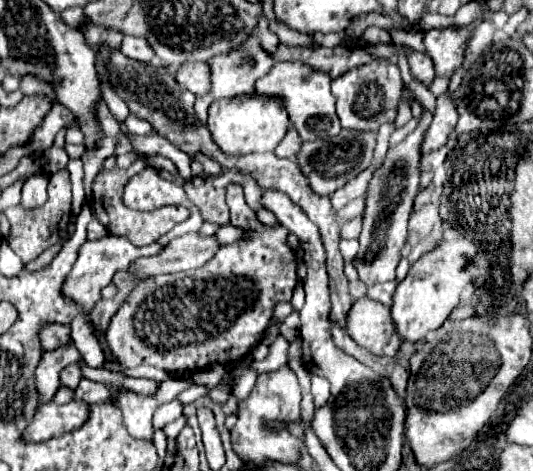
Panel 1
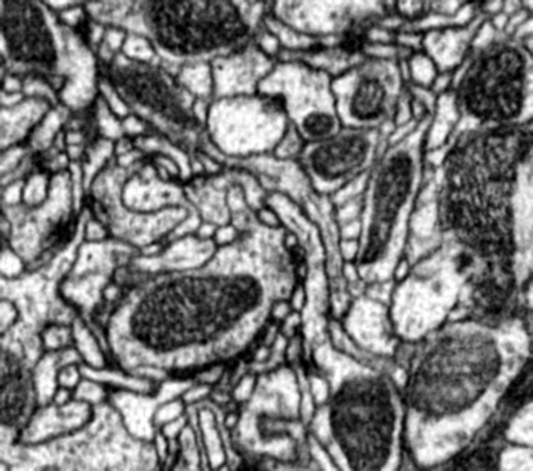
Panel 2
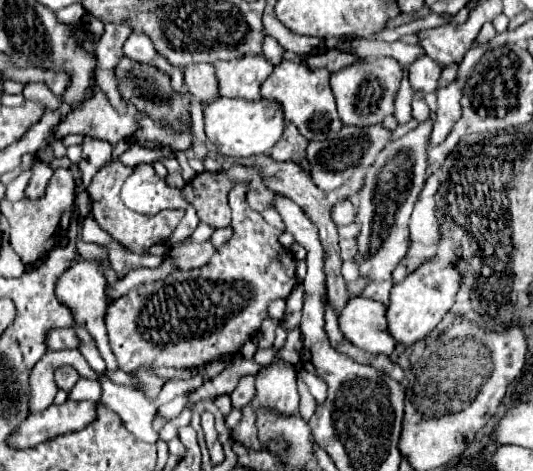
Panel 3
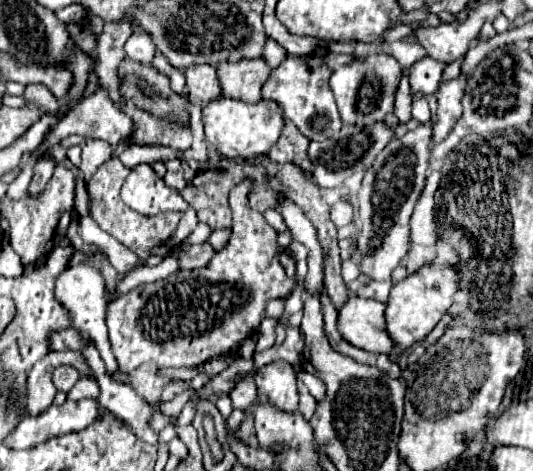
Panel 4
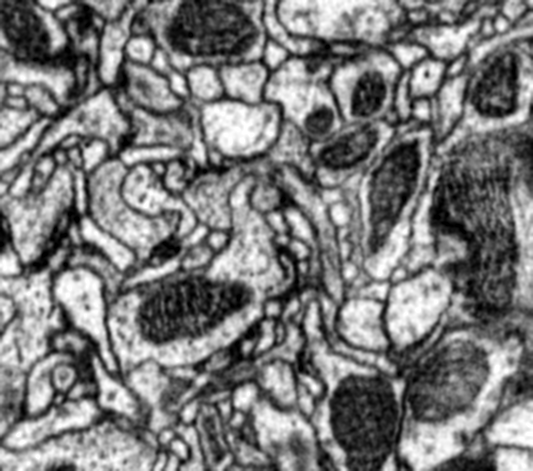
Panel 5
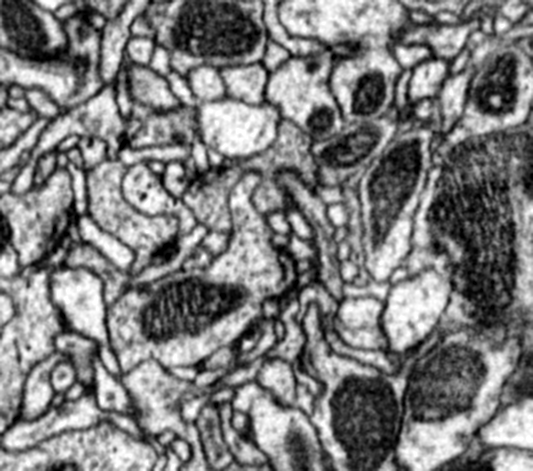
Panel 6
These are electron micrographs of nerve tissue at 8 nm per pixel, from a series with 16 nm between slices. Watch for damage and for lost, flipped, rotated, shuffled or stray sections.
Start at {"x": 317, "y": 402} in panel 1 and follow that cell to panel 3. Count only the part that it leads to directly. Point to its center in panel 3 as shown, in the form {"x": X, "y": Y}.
{"x": 319, "y": 390}

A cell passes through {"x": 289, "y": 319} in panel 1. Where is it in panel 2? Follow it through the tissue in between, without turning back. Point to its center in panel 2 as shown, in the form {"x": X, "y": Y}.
{"x": 291, "y": 324}

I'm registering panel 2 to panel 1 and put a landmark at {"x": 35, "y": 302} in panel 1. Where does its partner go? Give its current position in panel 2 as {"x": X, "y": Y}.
{"x": 35, "y": 302}

